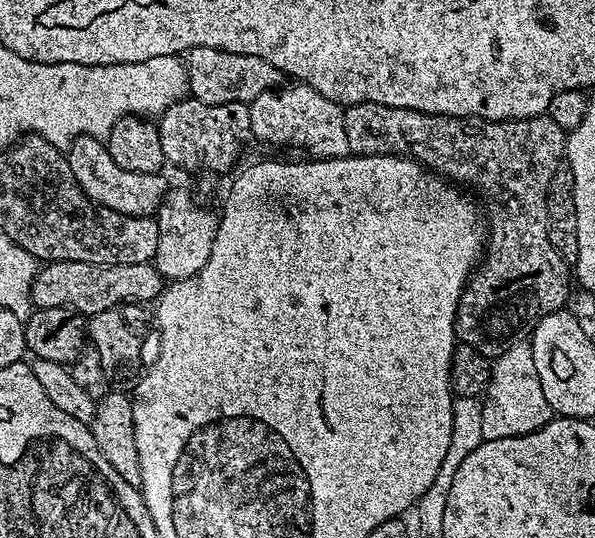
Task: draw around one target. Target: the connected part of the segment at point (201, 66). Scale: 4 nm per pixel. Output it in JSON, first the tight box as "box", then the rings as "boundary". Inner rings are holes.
{"box":[183,48,282,104],"boundary":[[[194,48],[183,59],[188,73],[188,93],[202,100],[202,104],[251,103],[267,90],[281,85],[282,75],[274,64],[258,56],[246,56],[234,52],[222,52],[218,48]]]}

